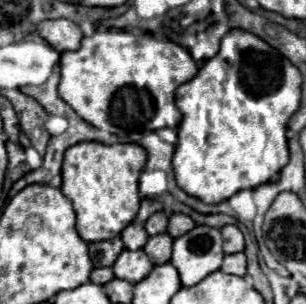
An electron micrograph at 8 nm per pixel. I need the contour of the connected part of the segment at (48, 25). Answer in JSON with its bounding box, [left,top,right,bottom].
[37,18,83,52]

